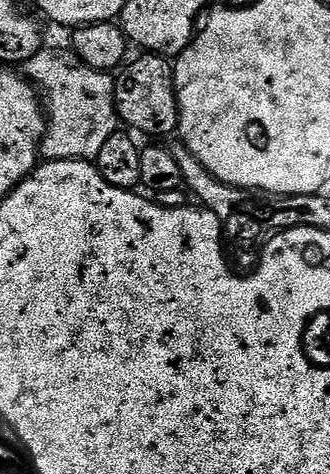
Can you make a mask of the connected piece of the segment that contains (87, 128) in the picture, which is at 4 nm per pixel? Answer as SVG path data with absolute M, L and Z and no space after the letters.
M46 46L35 54L23 66L23 75L30 84L39 89L43 97L44 107L47 109L47 127L45 136L41 139L40 155L45 160L88 160L96 161L99 150L103 150L107 138L119 131L119 117L117 103L113 101L113 86L115 76L113 72L100 72L87 62L83 62L77 53L65 48Z

